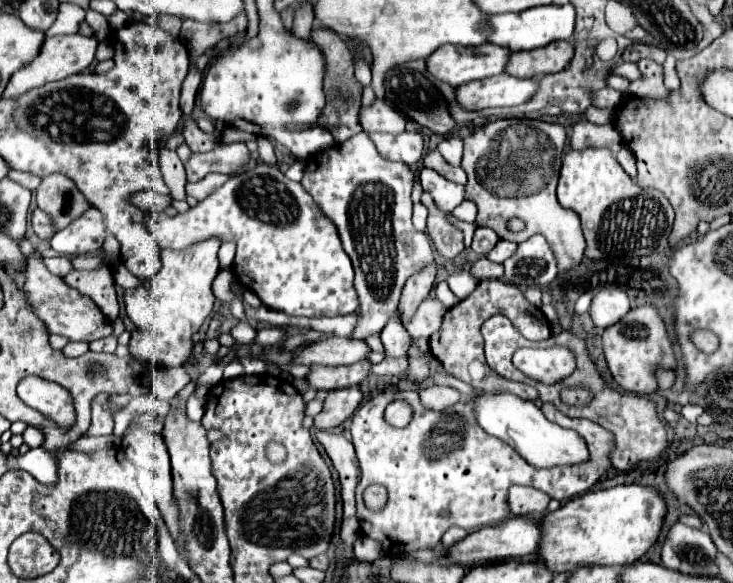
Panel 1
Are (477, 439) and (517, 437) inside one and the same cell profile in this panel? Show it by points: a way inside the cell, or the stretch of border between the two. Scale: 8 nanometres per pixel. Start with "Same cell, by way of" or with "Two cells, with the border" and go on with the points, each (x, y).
Two cells, with the border (469, 401), (471, 406), (473, 406), (475, 422), (487, 434), (493, 435), (511, 445), (528, 463), (539, 468), (565, 465)

